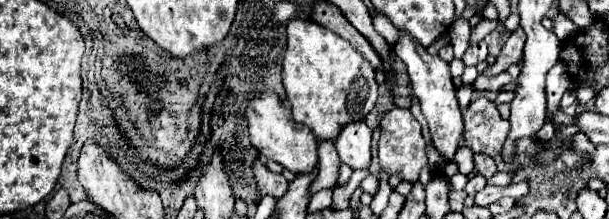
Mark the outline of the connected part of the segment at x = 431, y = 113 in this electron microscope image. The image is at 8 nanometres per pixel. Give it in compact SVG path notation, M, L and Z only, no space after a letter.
M400 31L398 35L400 37L398 37L398 41L394 43L392 49L402 59L402 63L406 65L406 71L408 71L408 77L410 77L410 85L412 85L412 93L418 97L422 113L424 113L424 117L428 121L428 127L430 127L432 145L438 149L438 153L442 157L452 159L456 149L458 149L458 141L462 137L462 113L460 113L460 107L458 107L456 87L452 83L450 67L438 55L430 55L426 51L426 47L422 47L406 31Z

